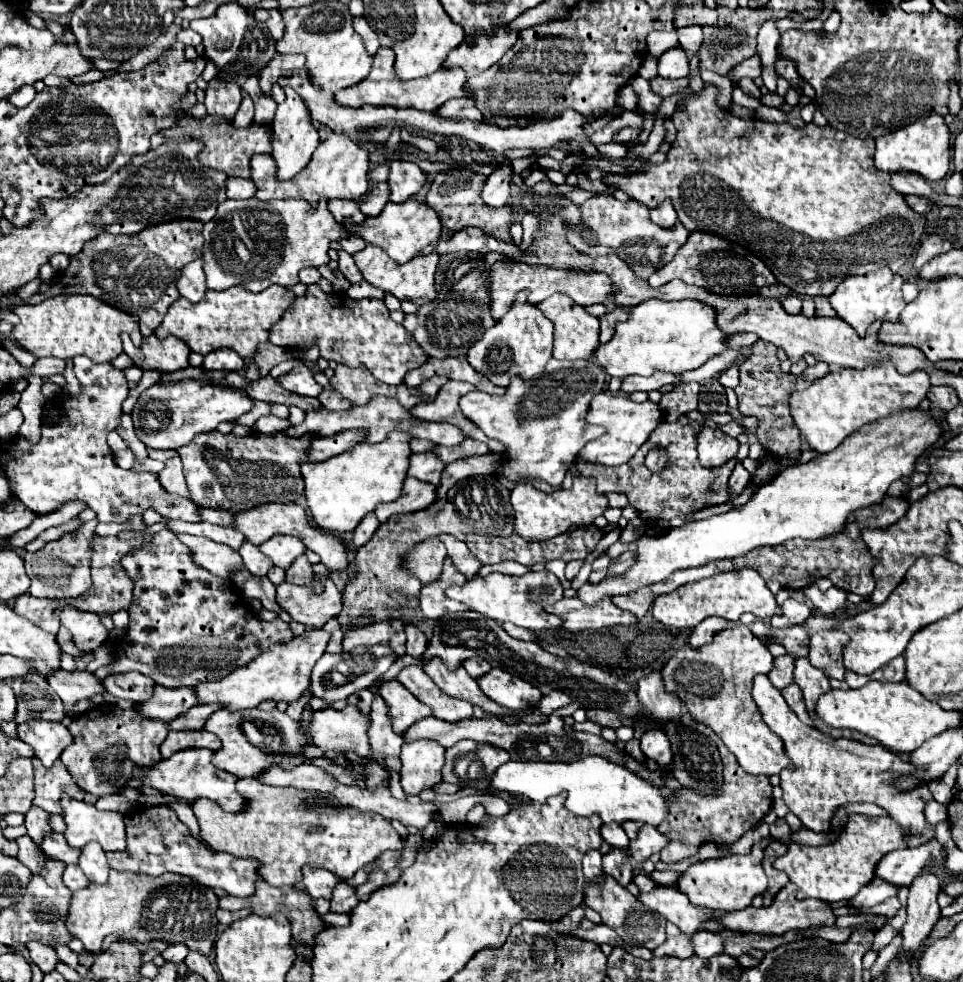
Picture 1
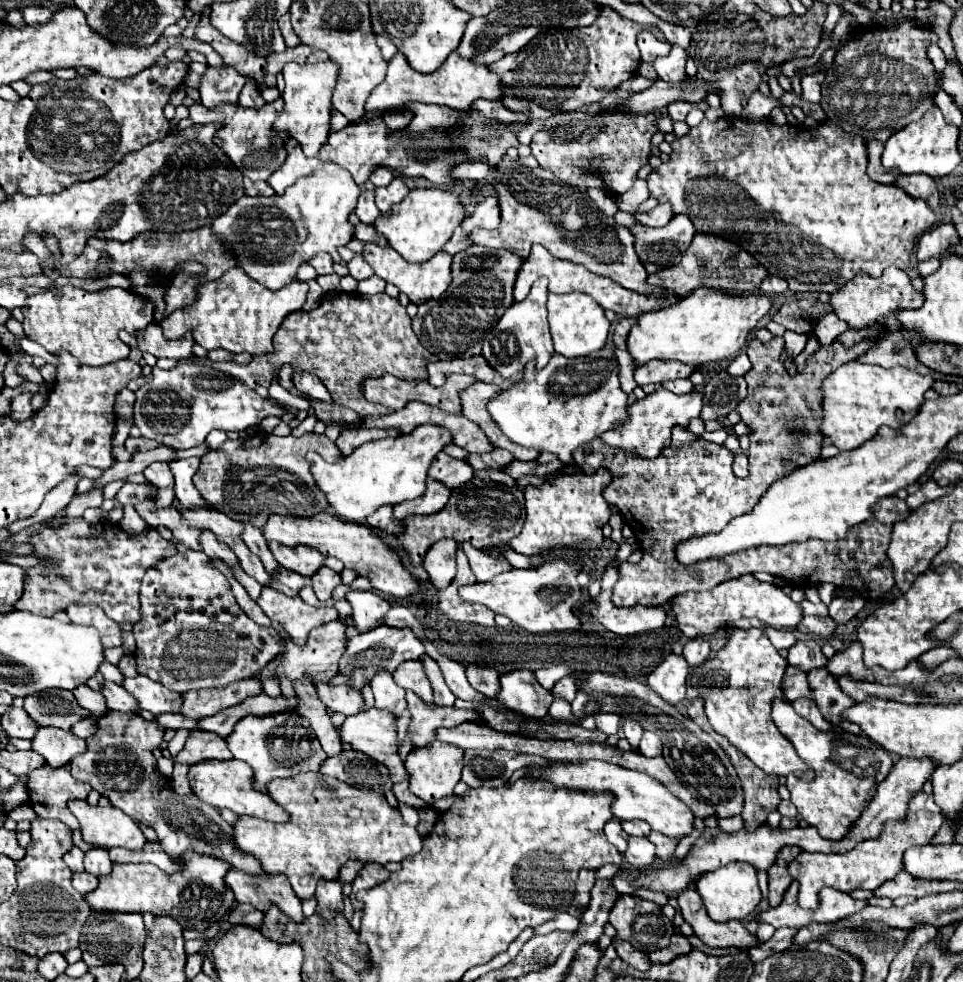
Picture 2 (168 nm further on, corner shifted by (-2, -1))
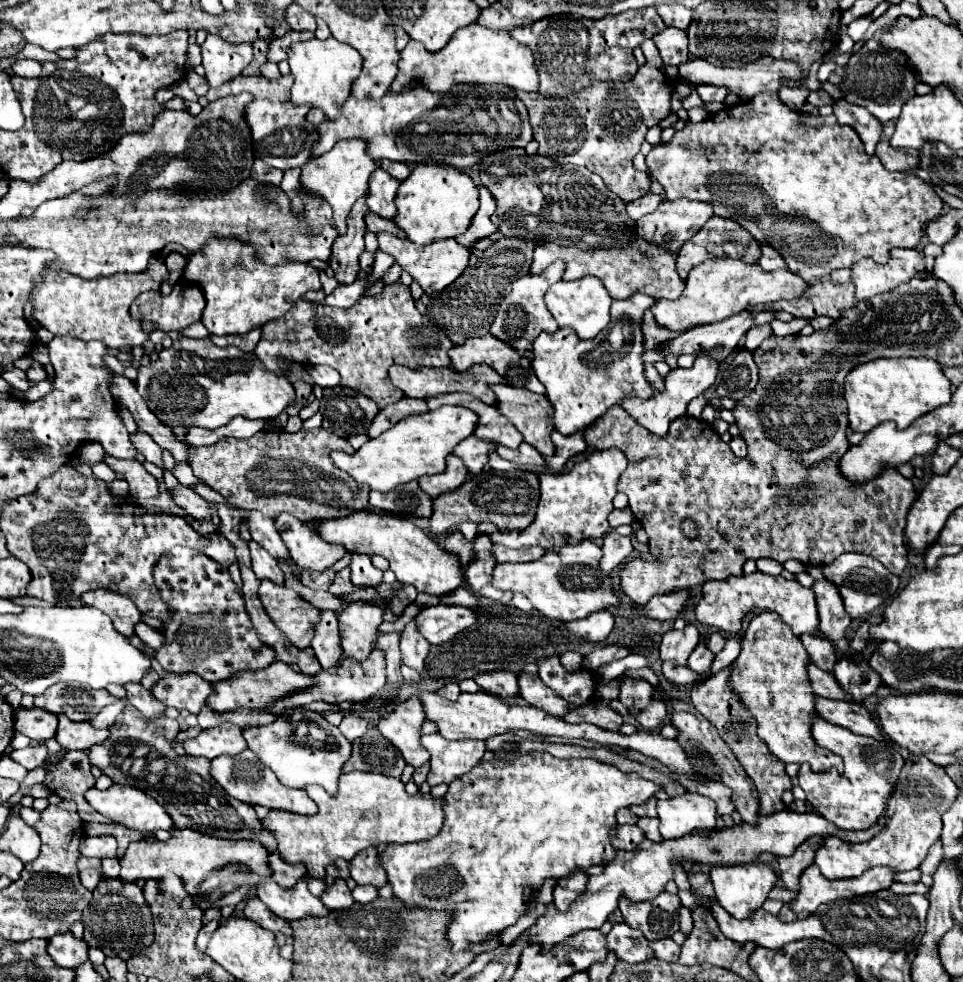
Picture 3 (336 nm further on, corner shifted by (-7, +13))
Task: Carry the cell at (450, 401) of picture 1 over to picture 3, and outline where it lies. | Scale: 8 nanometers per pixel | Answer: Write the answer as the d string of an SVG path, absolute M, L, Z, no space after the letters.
M490 385L494 391L494 407L522 433L524 441L530 443L538 453L552 455L554 445L550 441L552 421L548 421L548 399L532 393L526 387L514 385Z

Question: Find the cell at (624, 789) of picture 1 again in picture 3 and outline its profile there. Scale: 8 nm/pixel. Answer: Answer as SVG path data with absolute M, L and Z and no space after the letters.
M682 793L678 797L658 801L660 833L664 839L680 839L692 829L716 827L716 805L698 793Z

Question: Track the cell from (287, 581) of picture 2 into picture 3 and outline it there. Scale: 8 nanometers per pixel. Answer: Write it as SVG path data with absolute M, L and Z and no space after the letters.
M300 569L300 581L310 587L310 589L324 589L332 583L334 571L326 569L326 571L308 571L308 569Z

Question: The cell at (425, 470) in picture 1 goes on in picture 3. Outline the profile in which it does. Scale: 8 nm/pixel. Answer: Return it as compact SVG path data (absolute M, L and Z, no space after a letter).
M466 437L464 441L460 441L452 455L460 457L464 461L464 465L468 467L470 473L478 475L482 471L482 467L488 463L488 451L494 451L496 445L490 443L490 441L482 441L478 437Z

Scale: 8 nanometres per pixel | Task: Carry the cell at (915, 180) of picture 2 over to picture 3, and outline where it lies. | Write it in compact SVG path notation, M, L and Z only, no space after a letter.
M883 123L882 128L882 139L878 141L878 147L876 147L876 157L882 161L882 165L888 171L912 171L912 169L918 169L920 167L918 155L912 155L912 153L906 153L902 149L890 147L889 141L895 131L895 123Z

